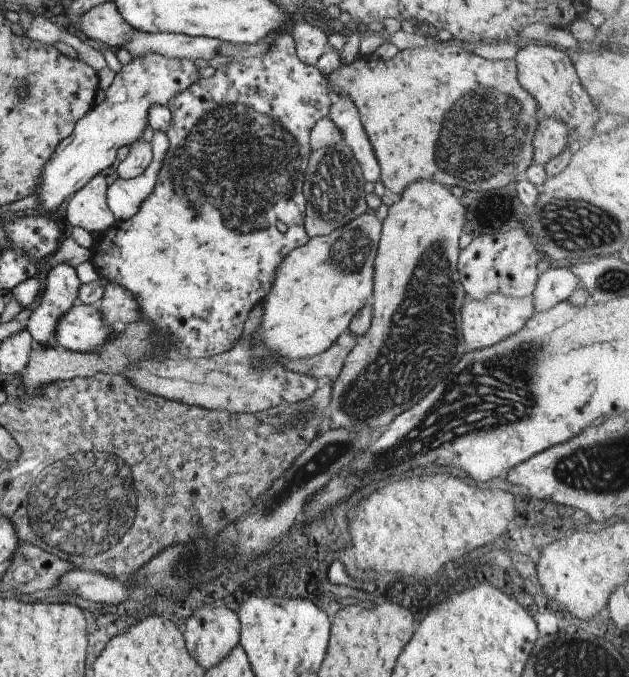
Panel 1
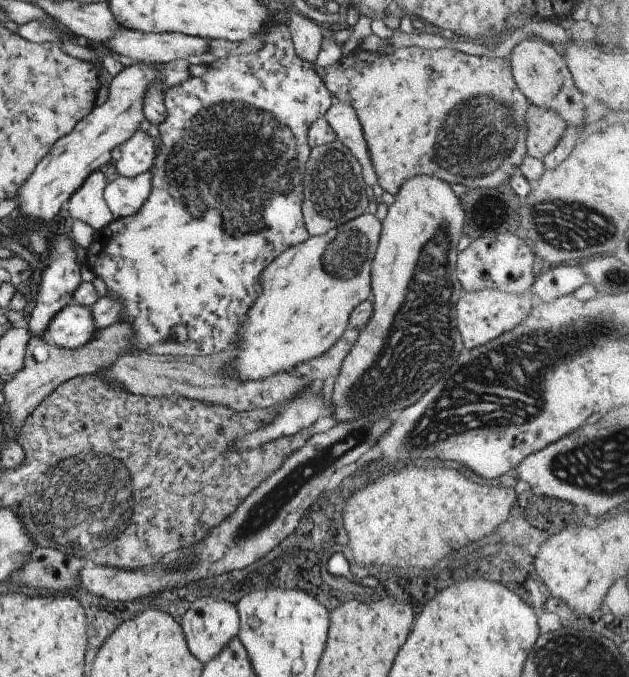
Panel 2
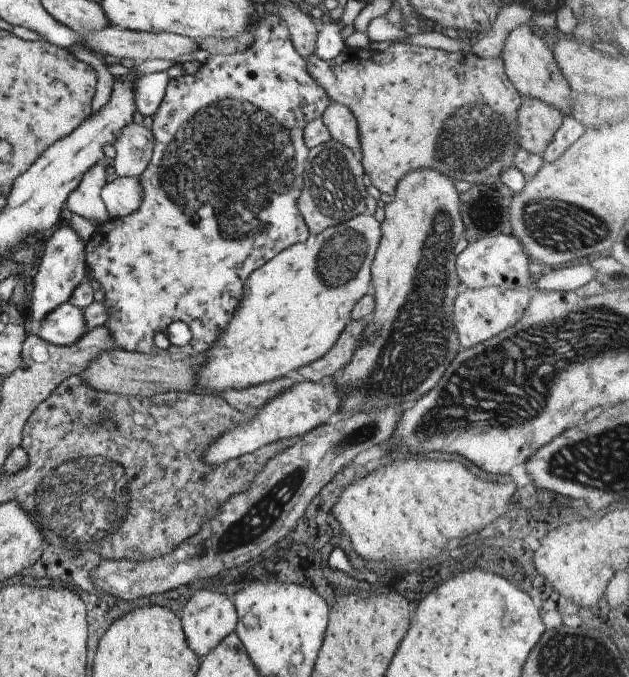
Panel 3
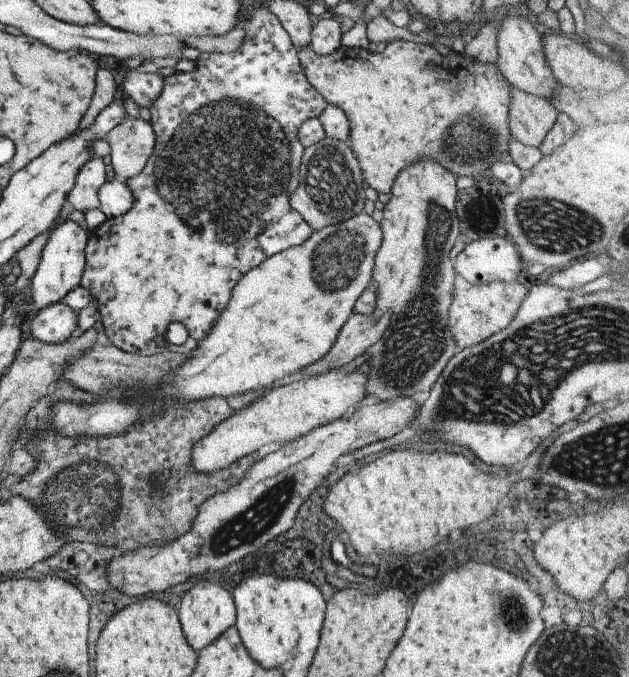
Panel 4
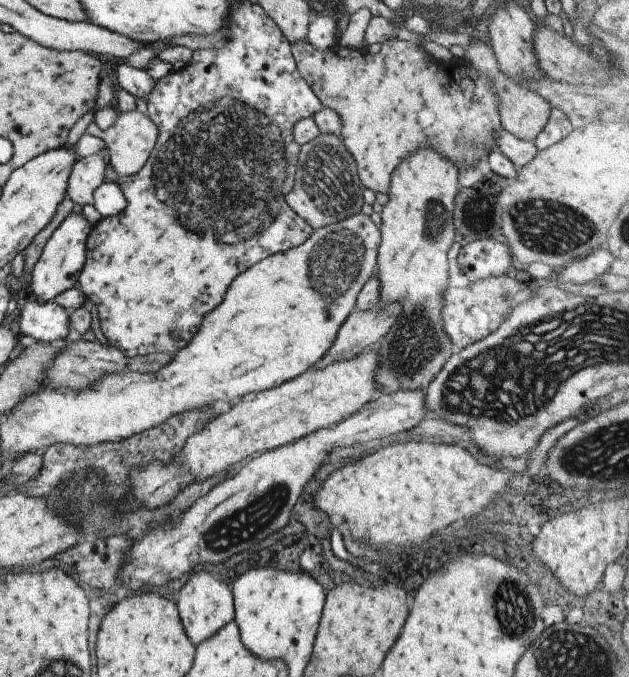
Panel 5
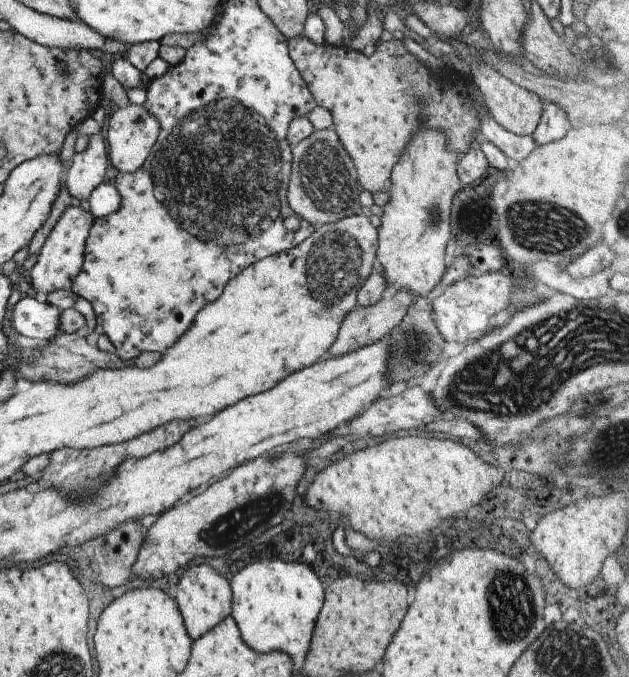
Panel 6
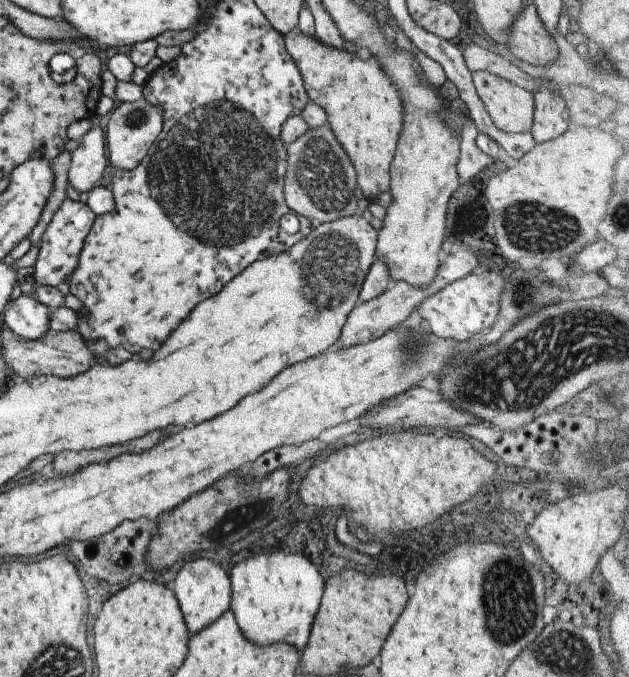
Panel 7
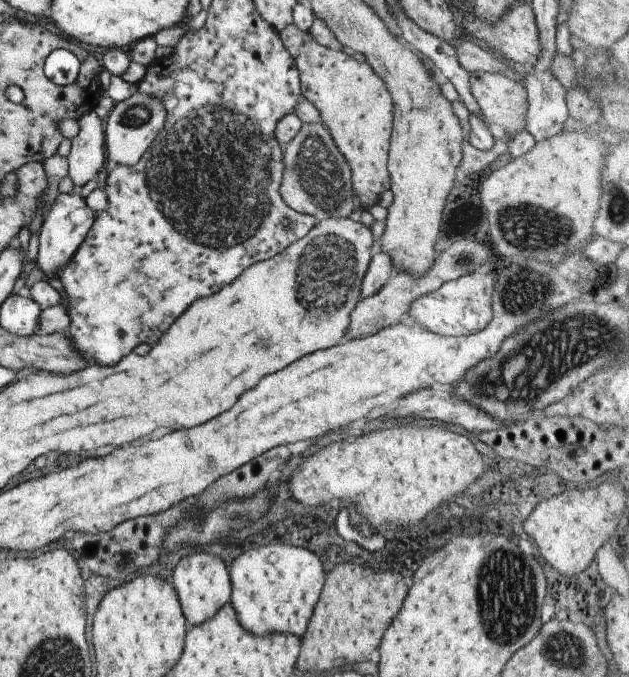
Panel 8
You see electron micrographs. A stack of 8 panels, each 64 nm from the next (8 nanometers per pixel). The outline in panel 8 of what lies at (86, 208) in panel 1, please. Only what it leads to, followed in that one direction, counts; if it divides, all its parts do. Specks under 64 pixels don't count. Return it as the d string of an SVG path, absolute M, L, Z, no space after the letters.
M90 110L78 118L79 133L72 139L68 160L68 172L72 182L81 190L90 180L96 180L100 168L107 162L105 156L105 132L101 118Z

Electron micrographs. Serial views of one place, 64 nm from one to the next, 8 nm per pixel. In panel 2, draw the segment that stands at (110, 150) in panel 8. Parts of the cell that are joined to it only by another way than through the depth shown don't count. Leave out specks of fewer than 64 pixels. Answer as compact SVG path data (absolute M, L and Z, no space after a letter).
M142 129L121 145L122 157L116 161L120 177L135 177L150 169L157 156L154 139Z

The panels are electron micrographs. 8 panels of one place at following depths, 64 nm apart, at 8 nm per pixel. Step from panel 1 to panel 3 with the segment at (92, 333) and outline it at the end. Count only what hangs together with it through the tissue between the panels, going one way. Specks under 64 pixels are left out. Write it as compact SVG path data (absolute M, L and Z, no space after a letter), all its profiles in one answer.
M70 302L48 313L34 331L46 342L60 346L73 345L88 332L84 311Z

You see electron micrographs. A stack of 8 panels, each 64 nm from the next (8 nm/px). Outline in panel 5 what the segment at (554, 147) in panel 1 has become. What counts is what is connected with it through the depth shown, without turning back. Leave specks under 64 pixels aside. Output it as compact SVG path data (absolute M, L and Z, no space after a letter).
M475 37L464 49L464 59L491 80L495 91L501 98L499 111L501 112L502 128L510 132L510 134L517 136L520 140L535 142L535 138L542 132L545 125L548 124L551 115L551 104L542 95L510 80L499 69L497 58L491 44L480 41L480 39L476 39Z

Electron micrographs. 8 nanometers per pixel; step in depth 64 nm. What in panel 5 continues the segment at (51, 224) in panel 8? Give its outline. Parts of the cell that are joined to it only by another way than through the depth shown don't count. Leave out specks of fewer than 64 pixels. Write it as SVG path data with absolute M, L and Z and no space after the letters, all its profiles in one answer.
M72 212L67 220L62 222L46 241L40 255L40 260L32 269L28 282L38 302L54 301L59 294L62 294L77 284L79 274L87 260L87 240L91 228L89 222L87 222L82 214L77 215Z

